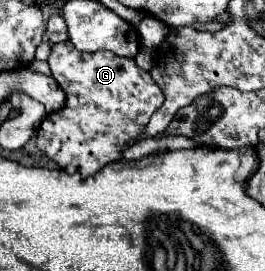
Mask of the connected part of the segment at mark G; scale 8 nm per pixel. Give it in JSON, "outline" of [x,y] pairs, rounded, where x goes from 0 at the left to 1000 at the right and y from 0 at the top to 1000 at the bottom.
{"outline":[[[253,151],[200,166],[177,232],[200,292],[245,336],[253,380],[155,454],[140,550],[253,638],[336,653],[457,587],[464,542],[532,506],[532,461],[562,454],[570,424],[623,373],[570,269],[532,255],[494,210],[442,210],[404,188],[306,196]]]}

